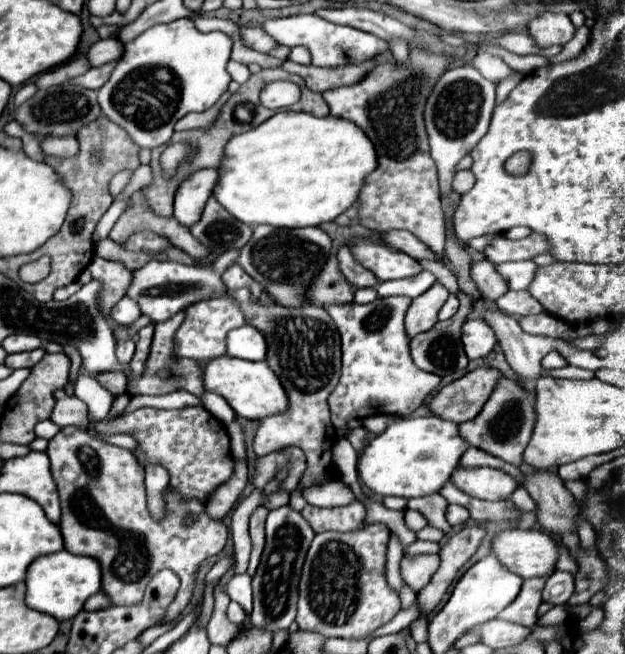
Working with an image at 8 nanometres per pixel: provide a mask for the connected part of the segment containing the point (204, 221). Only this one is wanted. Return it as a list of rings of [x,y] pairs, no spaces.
[[[209,197],[205,211],[191,227],[191,233],[199,243],[203,243],[213,257],[225,253],[227,249],[241,249],[251,239],[251,227],[239,223],[233,215],[223,211],[215,197]]]

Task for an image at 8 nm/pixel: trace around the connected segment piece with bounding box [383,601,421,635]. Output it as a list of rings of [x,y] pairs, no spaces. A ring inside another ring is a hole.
[[[415,601],[411,607],[407,607],[407,609],[401,609],[387,625],[383,625],[383,635],[391,635],[391,633],[397,633],[397,631],[401,631],[403,627],[409,627],[421,613],[421,607],[419,607],[419,603]]]

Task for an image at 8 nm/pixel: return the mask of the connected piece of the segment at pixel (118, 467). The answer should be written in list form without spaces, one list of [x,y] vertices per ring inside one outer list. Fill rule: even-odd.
[[[73,427],[61,429],[47,447],[47,455],[51,459],[51,475],[57,481],[57,493],[61,499],[61,535],[65,541],[65,549],[75,555],[87,555],[101,563],[101,591],[111,599],[113,605],[139,605],[141,603],[141,591],[143,581],[149,579],[149,575],[157,573],[157,569],[171,569],[181,577],[181,599],[169,607],[163,615],[161,623],[169,623],[177,619],[183,609],[189,605],[193,591],[195,591],[195,573],[205,557],[217,555],[227,541],[227,527],[223,521],[215,521],[209,515],[205,515],[201,501],[185,499],[183,495],[171,491],[169,487],[163,491],[165,501],[165,517],[159,521],[149,513],[147,507],[147,489],[145,489],[145,471],[137,457],[121,447],[107,445],[95,437],[91,437],[87,431],[79,431]],[[193,513],[197,515],[195,525],[183,527],[183,515]]]

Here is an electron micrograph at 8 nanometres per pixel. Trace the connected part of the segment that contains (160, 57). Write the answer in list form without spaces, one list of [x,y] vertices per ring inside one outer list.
[[[179,19],[165,25],[153,25],[143,31],[137,39],[125,43],[123,55],[117,61],[107,83],[97,91],[99,107],[103,115],[121,125],[139,147],[159,147],[169,143],[173,125],[187,113],[201,113],[215,105],[217,99],[227,91],[231,81],[225,65],[231,55],[231,39],[221,31],[201,33],[191,19]]]

